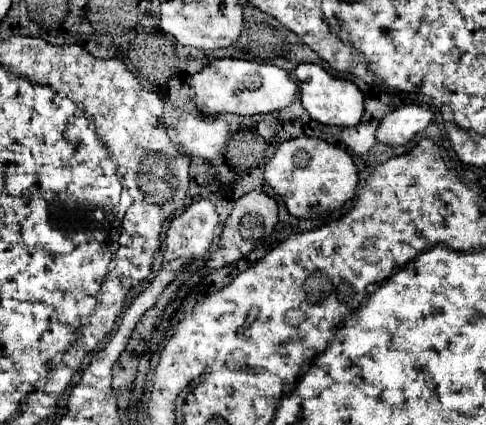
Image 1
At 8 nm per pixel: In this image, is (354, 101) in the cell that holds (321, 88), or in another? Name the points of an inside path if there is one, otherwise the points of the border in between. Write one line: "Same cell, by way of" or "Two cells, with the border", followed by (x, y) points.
Same cell, by way of (338, 96)

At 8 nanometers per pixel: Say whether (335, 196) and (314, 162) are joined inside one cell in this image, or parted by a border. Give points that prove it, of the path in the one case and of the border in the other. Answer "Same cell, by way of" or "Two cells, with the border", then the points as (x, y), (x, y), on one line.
Same cell, by way of (339, 179), (324, 175)

